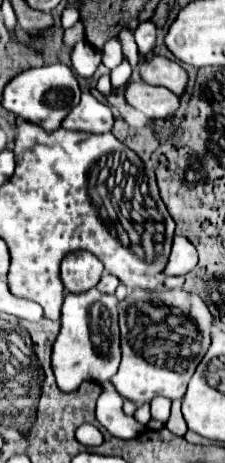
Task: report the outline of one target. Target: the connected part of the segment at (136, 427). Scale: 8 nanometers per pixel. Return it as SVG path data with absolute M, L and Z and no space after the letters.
M102 382L104 392L98 398L98 406L96 406L96 418L98 422L116 438L136 438L144 426L140 422L136 422L134 416L126 416L122 410L122 396L116 392L116 388L112 388L110 382Z

